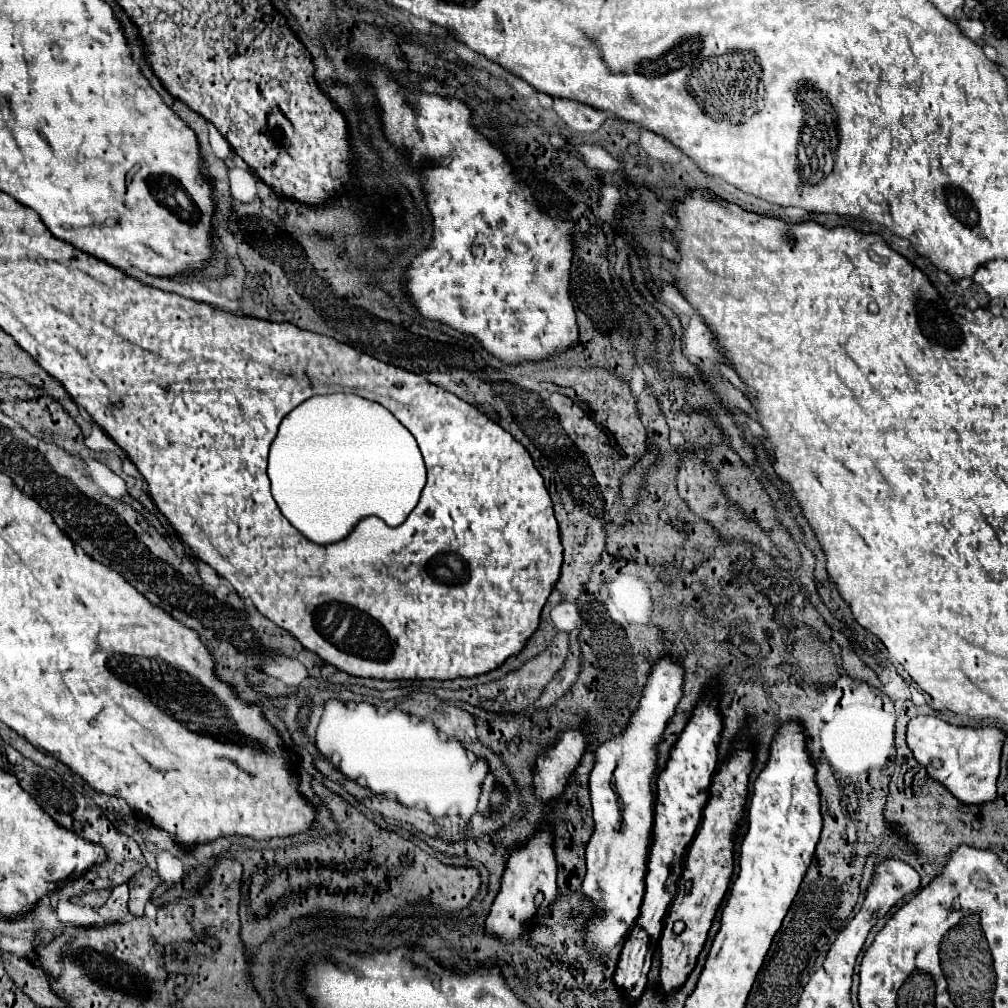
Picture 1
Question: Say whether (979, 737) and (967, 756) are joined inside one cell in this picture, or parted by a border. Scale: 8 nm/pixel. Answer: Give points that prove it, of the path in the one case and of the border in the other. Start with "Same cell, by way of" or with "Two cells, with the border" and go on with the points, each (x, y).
Same cell, by way of (966, 752)

